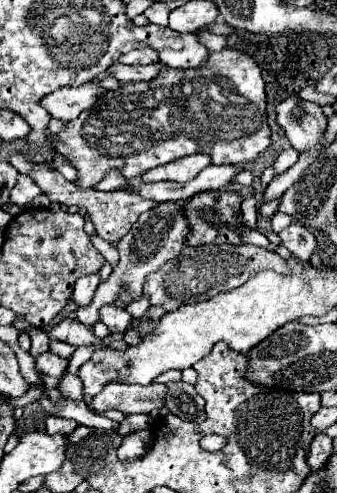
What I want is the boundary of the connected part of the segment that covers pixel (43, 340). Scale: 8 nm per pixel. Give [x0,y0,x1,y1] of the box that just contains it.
[26,329,50,357]

